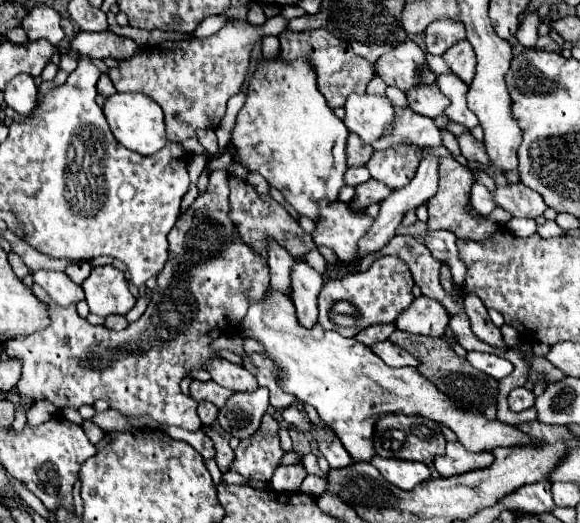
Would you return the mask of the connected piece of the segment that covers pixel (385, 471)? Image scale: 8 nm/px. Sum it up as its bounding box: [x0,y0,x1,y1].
[370,457,432,489]

